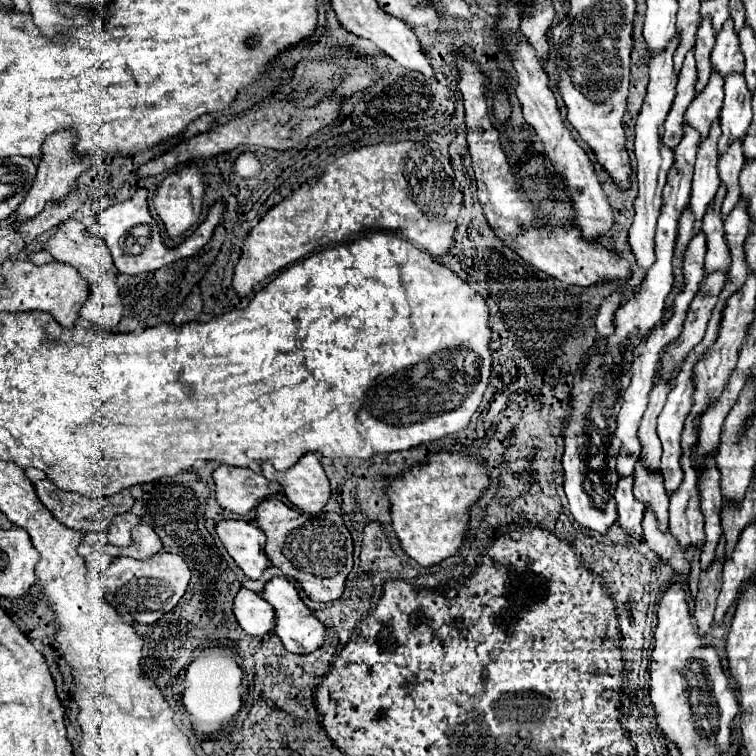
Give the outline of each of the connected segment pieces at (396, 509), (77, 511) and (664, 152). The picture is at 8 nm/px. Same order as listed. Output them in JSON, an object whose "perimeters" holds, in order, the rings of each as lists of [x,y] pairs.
{"perimeters":[[[[435,452],[425,464],[413,466],[387,484],[391,524],[403,552],[423,568],[455,556],[469,530],[469,512],[489,488],[489,468],[481,454]]],[[[39,480],[35,484],[39,500],[45,504],[45,508],[67,528],[79,530],[79,532],[107,532],[111,518],[119,514],[117,508],[107,508],[113,502],[111,500],[87,500],[73,492],[63,492],[55,488],[51,480]]],[[[677,34],[669,42],[669,48],[665,52],[657,52],[657,56],[649,62],[649,86],[647,96],[643,102],[643,108],[639,112],[637,124],[635,124],[635,156],[637,156],[637,180],[639,180],[639,196],[635,200],[635,220],[629,228],[629,244],[633,248],[633,254],[637,258],[637,264],[643,270],[649,270],[655,258],[653,250],[653,238],[655,238],[655,224],[661,212],[661,192],[667,182],[667,172],[673,164],[673,150],[665,148],[663,142],[663,122],[669,114],[669,108],[675,98],[675,86],[677,86],[677,72],[673,72],[673,48],[677,48]]]]}

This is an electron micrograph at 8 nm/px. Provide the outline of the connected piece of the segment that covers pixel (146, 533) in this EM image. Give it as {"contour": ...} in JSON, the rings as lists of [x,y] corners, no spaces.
{"contour":[[[137,524],[131,532],[131,546],[127,548],[113,548],[113,546],[105,546],[103,552],[111,554],[111,556],[131,556],[131,558],[149,558],[153,554],[157,554],[163,544],[159,540],[159,536],[153,532],[151,526],[145,524]]]}

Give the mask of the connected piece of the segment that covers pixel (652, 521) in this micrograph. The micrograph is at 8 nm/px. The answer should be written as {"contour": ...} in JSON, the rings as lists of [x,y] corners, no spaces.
{"contour":[[[647,508],[645,510],[645,518],[643,518],[643,534],[647,544],[661,556],[665,558],[675,572],[679,574],[687,574],[689,572],[689,560],[685,558],[681,546],[677,544],[677,538],[673,538],[671,532],[661,532],[657,518],[653,516],[653,510]]]}

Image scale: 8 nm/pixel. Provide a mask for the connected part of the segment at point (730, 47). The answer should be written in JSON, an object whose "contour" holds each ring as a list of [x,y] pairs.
{"contour":[[[727,20],[717,32],[717,42],[711,52],[711,66],[723,76],[731,72],[743,72],[743,56],[739,50],[739,36],[733,28],[733,20]]]}

